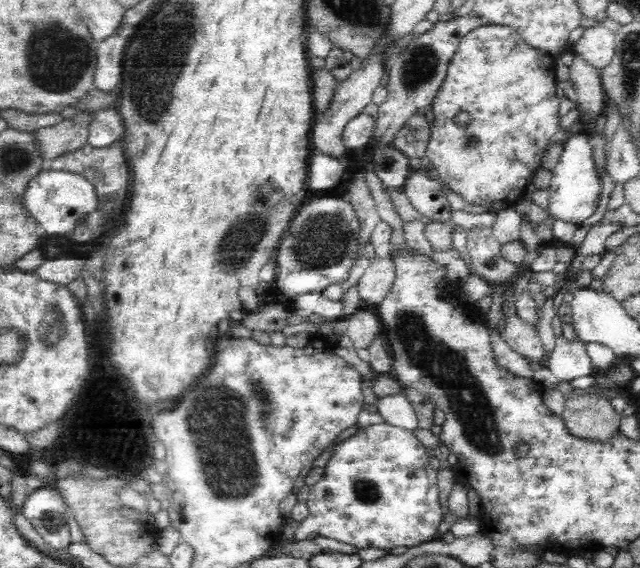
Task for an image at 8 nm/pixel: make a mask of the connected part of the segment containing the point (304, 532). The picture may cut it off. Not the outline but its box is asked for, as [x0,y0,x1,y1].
[291,423,444,552]

